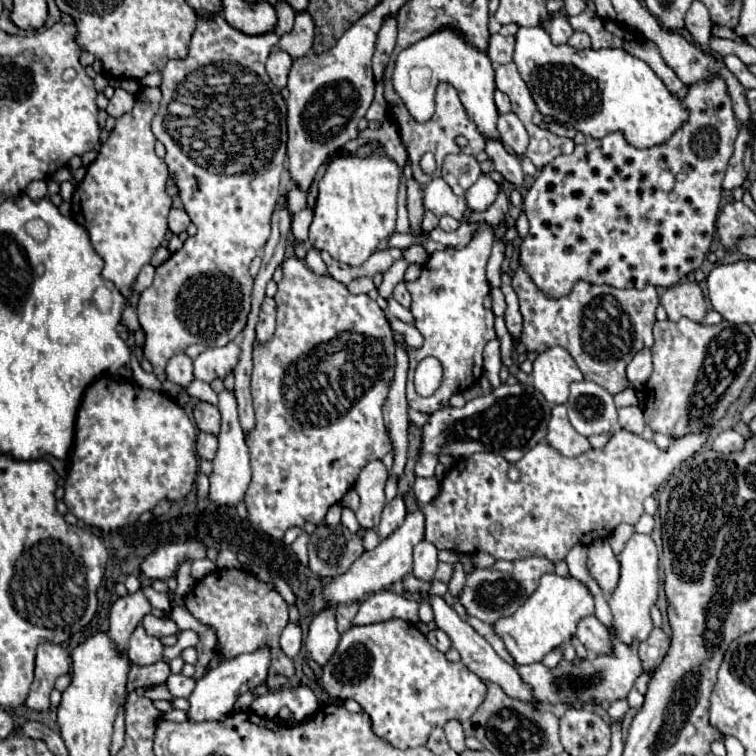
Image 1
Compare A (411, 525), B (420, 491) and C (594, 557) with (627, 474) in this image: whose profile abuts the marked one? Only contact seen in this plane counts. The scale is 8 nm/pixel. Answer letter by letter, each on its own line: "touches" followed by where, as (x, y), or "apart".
A: touches (424, 523)
B: touches (434, 496)
C: touches (596, 539)

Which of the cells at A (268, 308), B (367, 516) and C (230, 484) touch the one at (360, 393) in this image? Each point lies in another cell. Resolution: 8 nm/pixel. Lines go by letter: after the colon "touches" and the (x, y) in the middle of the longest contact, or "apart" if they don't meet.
A: touches (275, 325)
B: touches (362, 468)
C: touches (250, 465)

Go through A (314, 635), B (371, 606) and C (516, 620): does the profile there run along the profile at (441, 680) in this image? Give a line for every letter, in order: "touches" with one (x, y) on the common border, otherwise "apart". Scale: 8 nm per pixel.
A: touches (333, 653)
B: touches (385, 620)
C: apart

